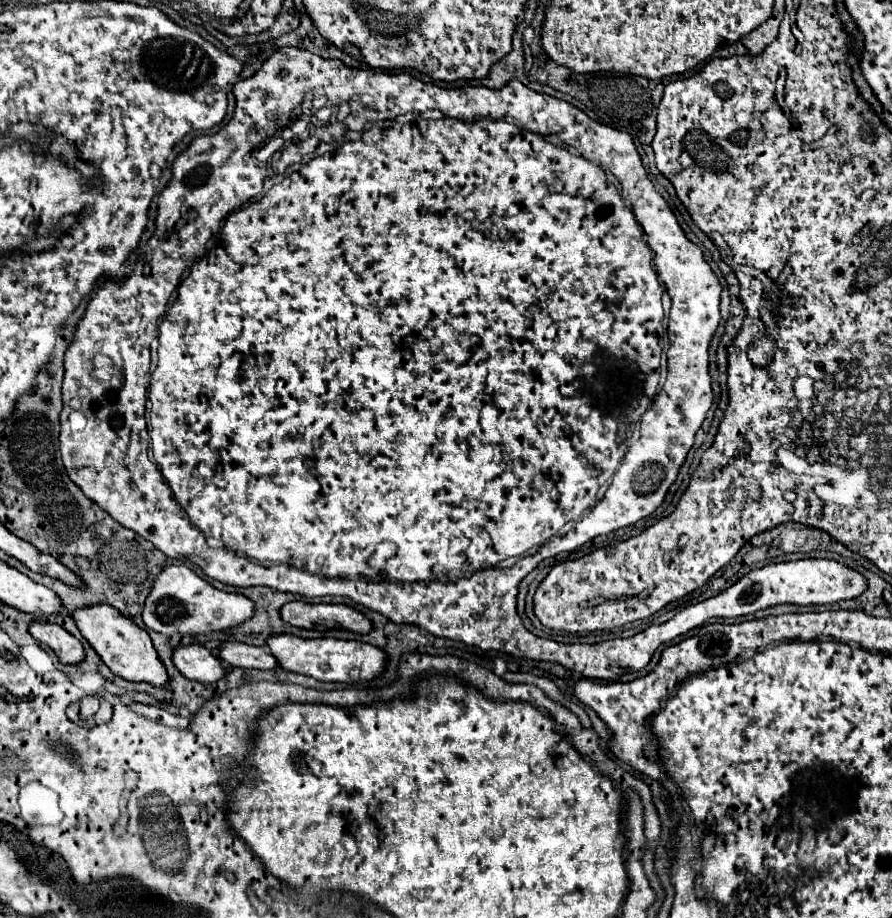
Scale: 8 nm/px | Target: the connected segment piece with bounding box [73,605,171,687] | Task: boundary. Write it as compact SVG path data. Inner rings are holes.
M95 605L95 607L85 607L73 613L73 619L81 631L81 635L89 641L89 645L97 651L97 655L103 659L103 663L111 669L111 673L135 681L135 683L149 683L153 687L167 687L171 677L167 675L167 669L163 661L159 659L151 637L147 635L145 629L137 627L131 619L123 617L119 611L115 611L109 605Z

